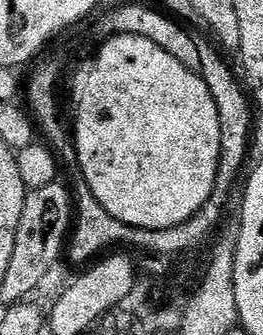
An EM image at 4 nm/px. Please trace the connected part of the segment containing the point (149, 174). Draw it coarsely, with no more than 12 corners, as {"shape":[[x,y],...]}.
{"shape":[[114,36],[69,80],[73,139],[118,222],[196,213],[221,128],[202,77]]}

